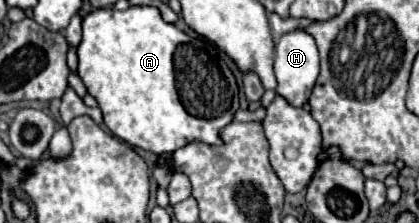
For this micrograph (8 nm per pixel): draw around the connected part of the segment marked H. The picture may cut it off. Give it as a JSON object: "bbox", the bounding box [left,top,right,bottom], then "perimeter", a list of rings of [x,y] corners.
{"bbox":[273,30,319,108],"perimeter":[[[295,30],[289,34],[283,34],[281,40],[275,46],[275,64],[273,64],[275,76],[277,76],[277,94],[283,96],[291,106],[301,108],[315,86],[315,80],[319,76],[319,52],[315,46],[315,40],[305,30]]]}

